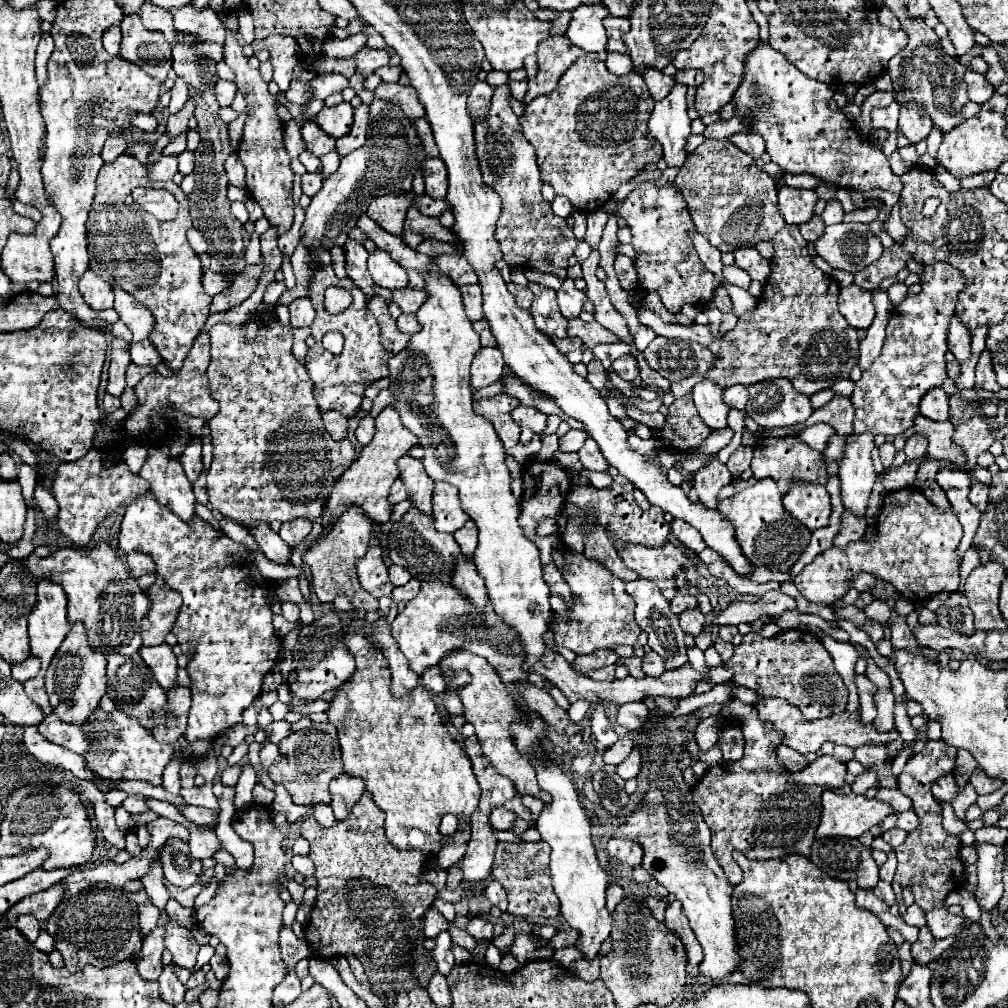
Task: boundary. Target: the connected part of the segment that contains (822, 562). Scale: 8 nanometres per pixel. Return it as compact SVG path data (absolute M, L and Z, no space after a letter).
M904 487L884 497L874 541L860 539L846 547L822 551L796 575L794 585L808 601L826 605L842 599L860 573L870 573L876 579L892 583L908 601L924 601L942 591L954 593L960 585L962 559L956 555L960 539L962 527L952 507L948 511L936 511L916 487Z

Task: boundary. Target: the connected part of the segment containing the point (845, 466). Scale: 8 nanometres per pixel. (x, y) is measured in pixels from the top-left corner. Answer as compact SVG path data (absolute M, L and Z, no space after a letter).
M870 433L848 435L848 447L844 447L844 459L840 459L840 485L842 503L848 511L864 517L866 503L876 481L870 451L874 449L874 437Z

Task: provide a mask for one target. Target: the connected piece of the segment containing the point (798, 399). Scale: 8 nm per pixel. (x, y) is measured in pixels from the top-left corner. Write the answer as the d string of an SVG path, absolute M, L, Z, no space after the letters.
M788 379L762 381L748 387L748 391L750 399L746 403L746 413L764 429L802 423L814 411L810 399L796 393Z

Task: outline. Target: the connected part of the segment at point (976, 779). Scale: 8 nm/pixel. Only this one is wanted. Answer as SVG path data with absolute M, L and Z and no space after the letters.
M976 767L972 777L970 777L970 783L978 791L978 795L986 795L986 793L994 793L996 789L1000 789L1004 781L1002 779L992 779L982 771L982 767Z

